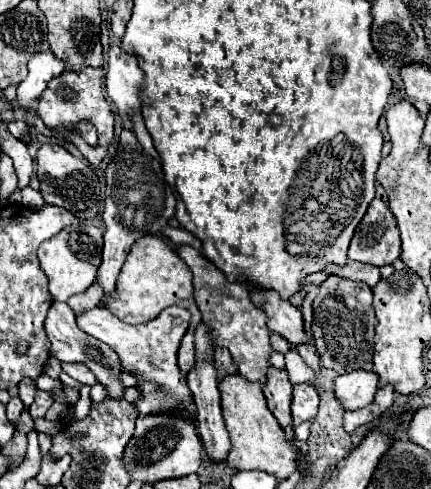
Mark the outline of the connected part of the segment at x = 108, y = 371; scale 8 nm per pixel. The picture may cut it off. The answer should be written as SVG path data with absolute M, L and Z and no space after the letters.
M54 301L52 307L50 307L50 311L48 311L48 317L46 317L44 327L46 327L46 335L48 335L50 343L52 343L50 353L52 353L56 359L60 359L60 361L64 361L64 363L68 363L68 361L84 363L84 365L98 377L98 381L108 387L110 399L122 399L124 387L122 387L122 383L118 381L118 373L122 371L118 355L116 355L112 349L108 349L102 341L92 339L90 335L86 335L84 331L80 331L80 327L76 325L76 315L74 315L74 311L68 307L68 303L58 303L58 301Z

